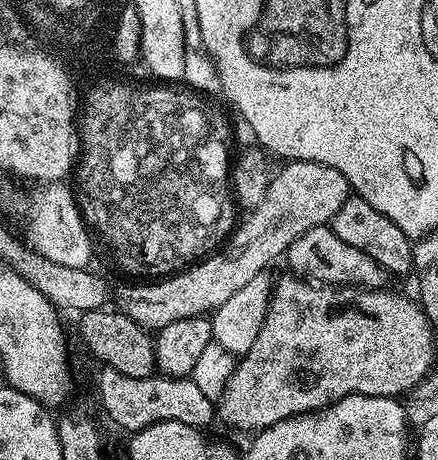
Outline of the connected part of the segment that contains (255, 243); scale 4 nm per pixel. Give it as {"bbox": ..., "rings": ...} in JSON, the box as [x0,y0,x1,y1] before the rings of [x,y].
{"bbox":[118,160,353,332],"rings":[[[291,160],[280,166],[283,167],[280,170],[278,167],[272,173],[271,183],[265,192],[265,200],[261,200],[261,204],[257,204],[257,208],[246,215],[247,219],[243,223],[240,221],[234,227],[233,233],[226,239],[222,249],[170,276],[163,276],[158,280],[143,280],[145,282],[140,286],[127,286],[120,294],[118,291],[118,309],[122,313],[128,314],[136,324],[148,332],[157,332],[165,324],[173,324],[173,320],[210,315],[218,306],[225,304],[225,300],[229,300],[229,296],[233,296],[233,292],[237,292],[237,288],[243,287],[249,280],[253,280],[253,276],[264,273],[270,262],[275,262],[278,258],[282,259],[286,255],[287,249],[293,244],[293,240],[305,236],[305,232],[309,232],[313,228],[328,225],[337,212],[337,208],[341,208],[341,204],[347,198],[352,197],[353,191],[345,180],[345,176],[329,164]]]}

